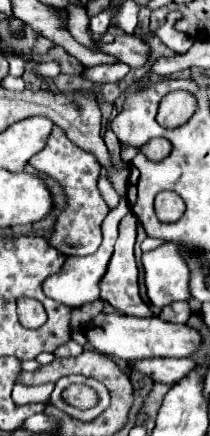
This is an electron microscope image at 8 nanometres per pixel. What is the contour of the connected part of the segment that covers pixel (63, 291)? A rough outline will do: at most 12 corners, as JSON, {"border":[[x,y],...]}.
{"border":[[120,200],[102,222],[100,248],[66,258],[58,274],[42,282],[52,300],[78,308],[100,296],[118,236],[130,210]]}

